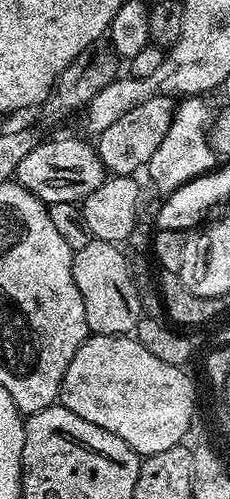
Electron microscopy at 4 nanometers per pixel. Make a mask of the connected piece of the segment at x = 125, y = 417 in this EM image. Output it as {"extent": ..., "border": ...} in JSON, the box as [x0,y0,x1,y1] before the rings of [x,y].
{"extent":[58,334,195,456],"border":[[[97,334],[88,337],[81,348],[77,348],[77,356],[69,360],[58,401],[69,408],[69,412],[77,412],[81,420],[89,420],[89,424],[97,424],[97,428],[105,428],[105,432],[121,436],[121,440],[141,456],[165,452],[165,448],[173,448],[184,441],[183,437],[191,426],[191,417],[195,414],[195,386],[187,372],[173,364],[165,364],[165,360],[157,360],[157,356],[153,356],[153,352],[146,350],[134,337]]]}

